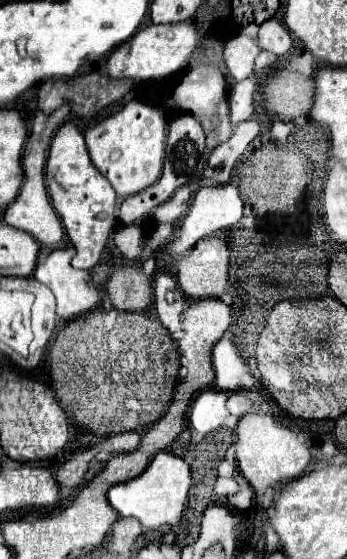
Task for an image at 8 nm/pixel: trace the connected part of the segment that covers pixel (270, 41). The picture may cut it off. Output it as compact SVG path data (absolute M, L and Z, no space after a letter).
M267 19L265 23L261 23L257 39L259 39L259 47L273 55L285 55L293 47L289 29L277 19Z

